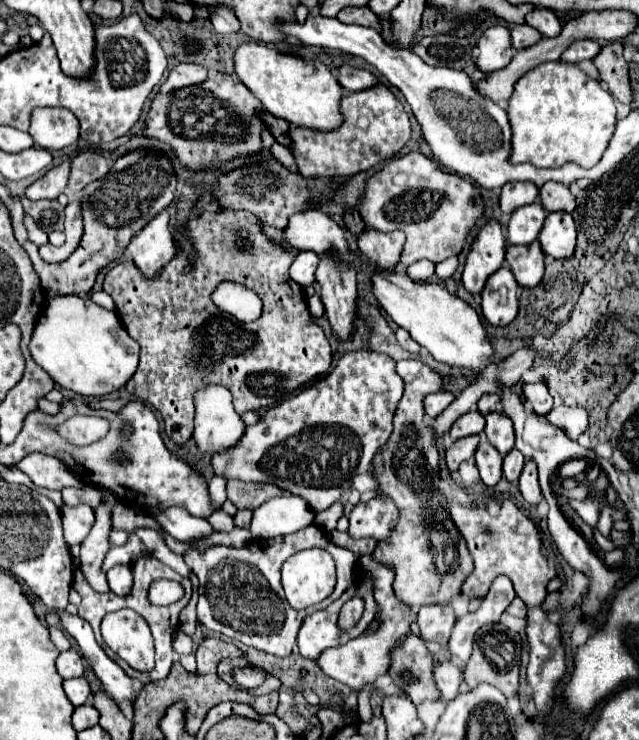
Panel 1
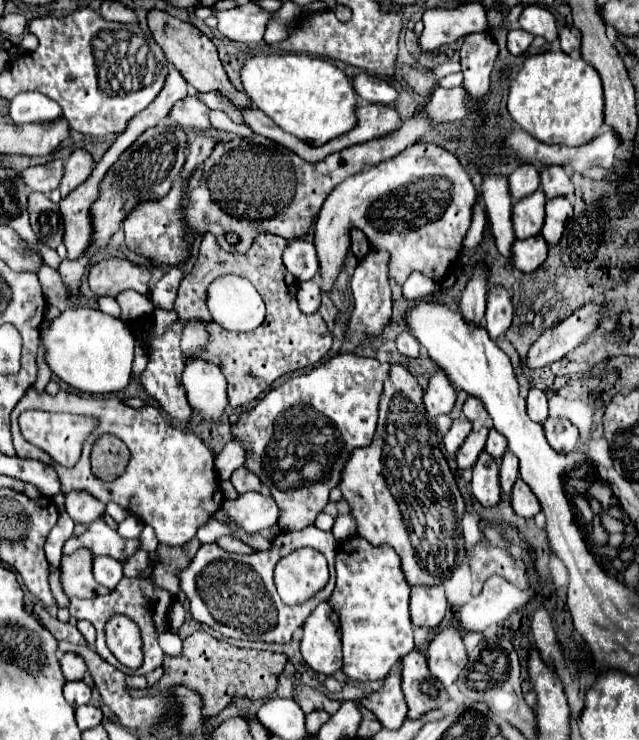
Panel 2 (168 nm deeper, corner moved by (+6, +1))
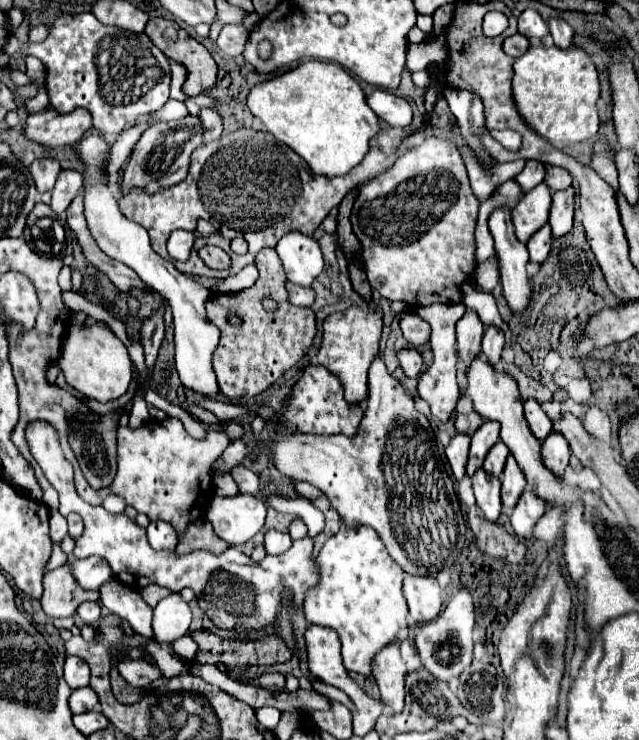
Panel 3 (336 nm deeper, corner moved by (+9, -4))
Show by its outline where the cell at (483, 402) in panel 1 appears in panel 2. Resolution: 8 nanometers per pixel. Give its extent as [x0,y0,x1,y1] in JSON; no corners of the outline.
[463,398,487,424]

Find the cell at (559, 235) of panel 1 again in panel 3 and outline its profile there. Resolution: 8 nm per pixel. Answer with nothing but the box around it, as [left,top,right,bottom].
[550,189,574,237]

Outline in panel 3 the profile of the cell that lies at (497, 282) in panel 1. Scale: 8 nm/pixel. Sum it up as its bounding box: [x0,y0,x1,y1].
[482,325,504,365]

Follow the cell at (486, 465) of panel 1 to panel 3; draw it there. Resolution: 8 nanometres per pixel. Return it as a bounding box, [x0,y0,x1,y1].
[472,467,500,521]

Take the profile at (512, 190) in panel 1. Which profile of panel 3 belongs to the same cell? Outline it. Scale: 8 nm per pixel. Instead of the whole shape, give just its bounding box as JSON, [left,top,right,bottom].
[514,161,544,193]

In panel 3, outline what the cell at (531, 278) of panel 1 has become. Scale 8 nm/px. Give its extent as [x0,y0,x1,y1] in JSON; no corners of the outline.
[526,225,552,263]

